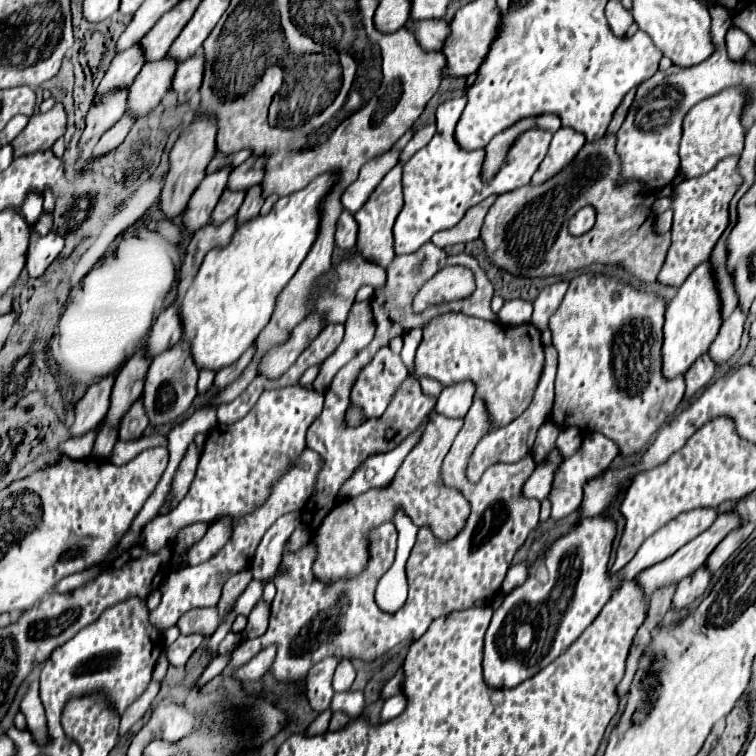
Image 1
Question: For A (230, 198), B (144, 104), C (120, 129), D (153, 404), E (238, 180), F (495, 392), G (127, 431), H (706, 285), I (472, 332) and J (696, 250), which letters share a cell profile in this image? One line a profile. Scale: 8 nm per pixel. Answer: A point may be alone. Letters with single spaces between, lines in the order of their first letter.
A
B
C
D
E
F I
G
H
J

